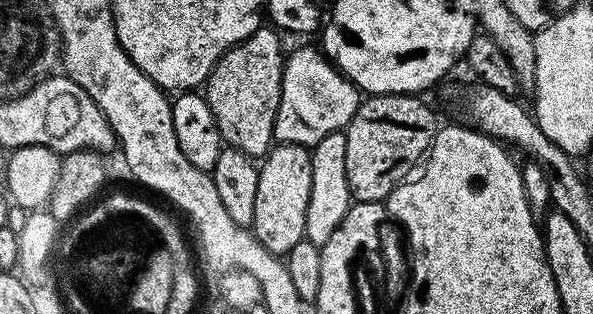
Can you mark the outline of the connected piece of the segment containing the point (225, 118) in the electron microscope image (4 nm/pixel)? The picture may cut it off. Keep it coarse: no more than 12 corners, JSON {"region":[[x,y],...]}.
{"region":[[256,29],[203,86],[221,140],[273,148],[286,50]]}

